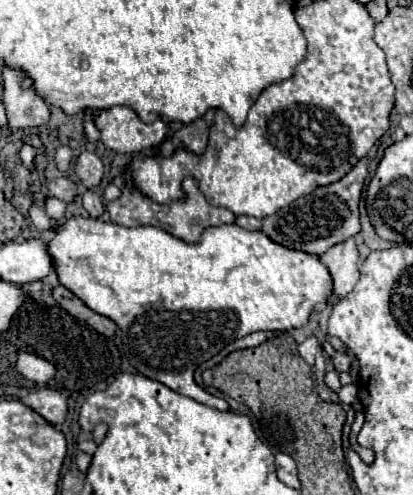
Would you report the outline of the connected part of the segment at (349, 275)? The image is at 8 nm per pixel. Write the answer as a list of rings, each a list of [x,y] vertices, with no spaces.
[[[352,236],[352,240],[334,244],[320,258],[328,266],[332,278],[334,278],[334,296],[330,298],[330,302],[334,302],[336,298],[344,298],[354,288],[356,280],[360,278],[360,272],[358,272],[360,254],[358,254],[358,246],[356,246],[356,238]]]

